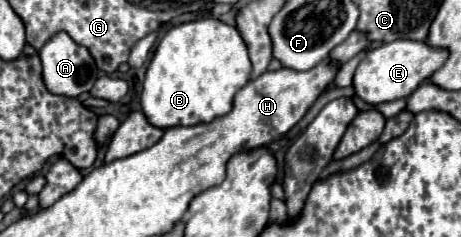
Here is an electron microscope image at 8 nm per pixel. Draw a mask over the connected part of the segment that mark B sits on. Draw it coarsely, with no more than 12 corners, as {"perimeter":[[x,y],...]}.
{"perimeter":[[233,25],[161,39],[141,107],[159,129],[211,123],[249,81]]}

